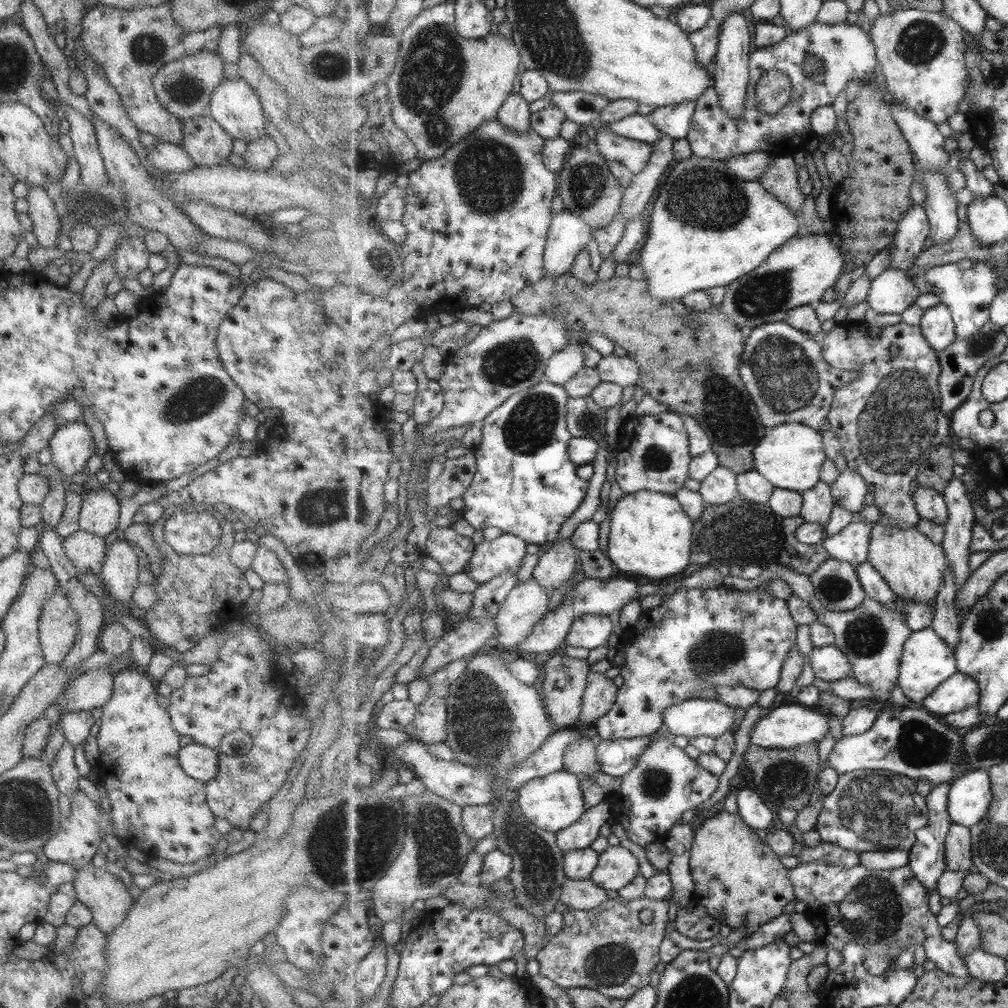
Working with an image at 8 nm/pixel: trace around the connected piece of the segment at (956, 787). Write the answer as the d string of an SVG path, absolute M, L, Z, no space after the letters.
M970 770L952 784L949 813L954 824L971 828L987 818L994 799L990 771Z

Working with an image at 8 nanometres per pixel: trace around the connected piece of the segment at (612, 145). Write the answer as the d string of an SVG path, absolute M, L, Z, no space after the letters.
M607 125L596 126L595 141L601 155L627 165L634 176L645 170L654 151L652 144L619 136Z

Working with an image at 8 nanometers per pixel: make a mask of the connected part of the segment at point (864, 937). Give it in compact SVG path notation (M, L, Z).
M823 859L808 863L799 863L790 870L791 881L795 887L795 898L806 904L805 916L815 928L814 944L818 947L833 949L841 955L849 944L859 944L866 948L865 969L874 976L885 975L890 968L890 960L907 947L922 944L926 959L932 961L941 972L947 972L956 978L970 978L971 974L960 957L954 941L948 942L941 936L941 927L937 924L937 915L929 910L927 887L915 876L910 865L893 870L871 870L859 864L845 868Z

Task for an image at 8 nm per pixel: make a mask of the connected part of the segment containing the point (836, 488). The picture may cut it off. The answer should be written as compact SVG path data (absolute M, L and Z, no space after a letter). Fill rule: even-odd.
M848 466L840 472L840 478L832 485L836 505L854 512L855 516L865 507L868 491L869 486L863 476Z

